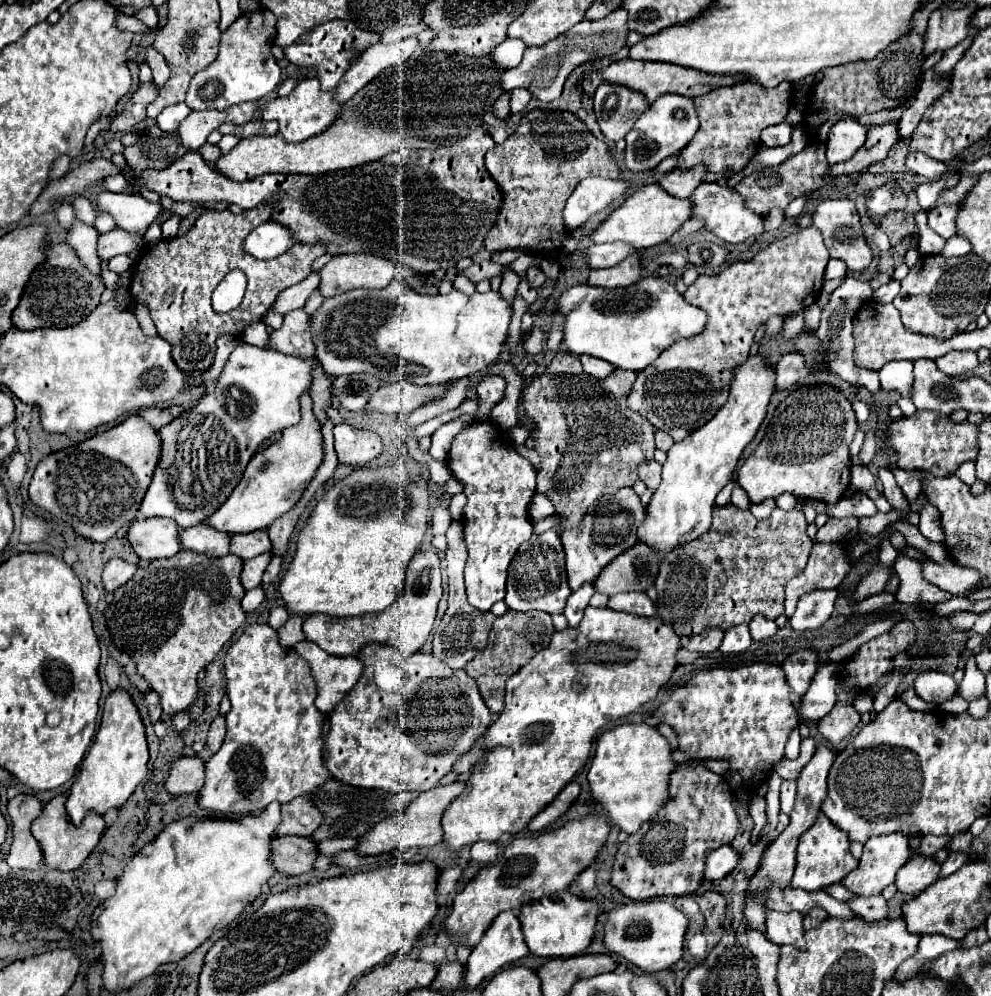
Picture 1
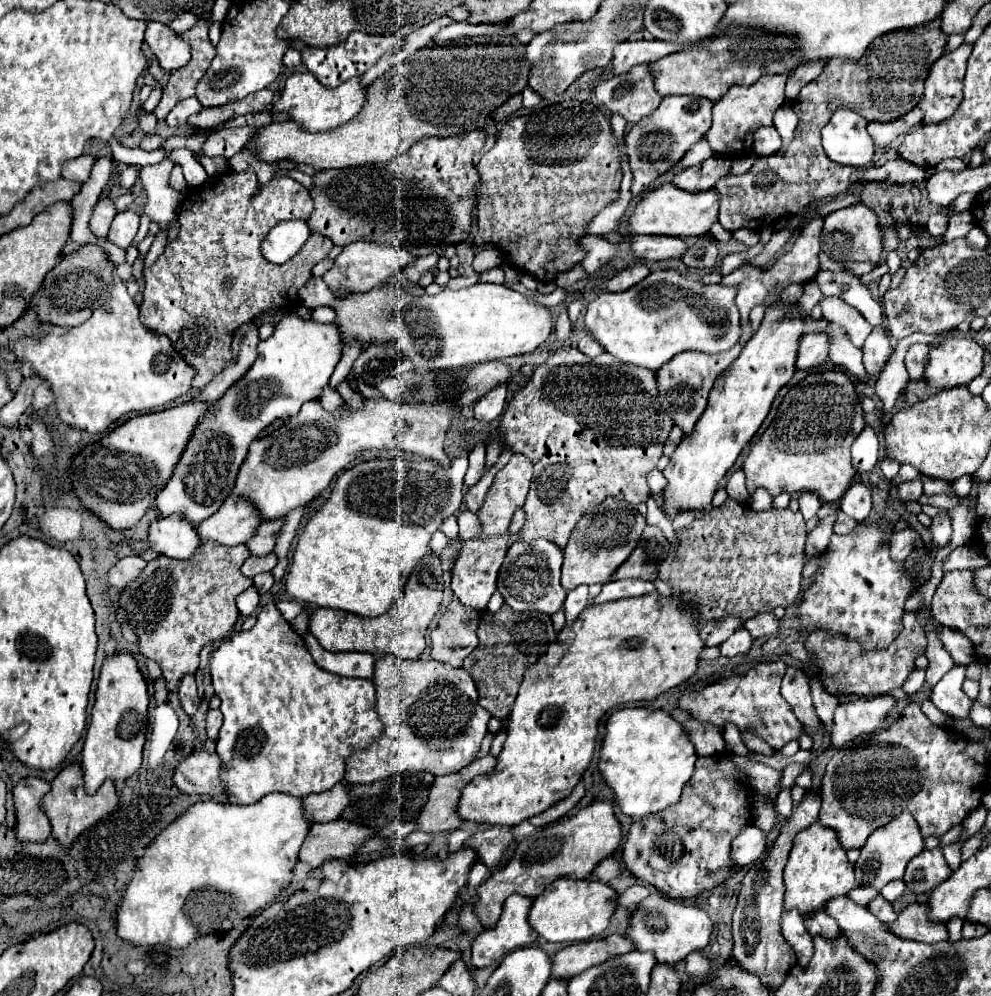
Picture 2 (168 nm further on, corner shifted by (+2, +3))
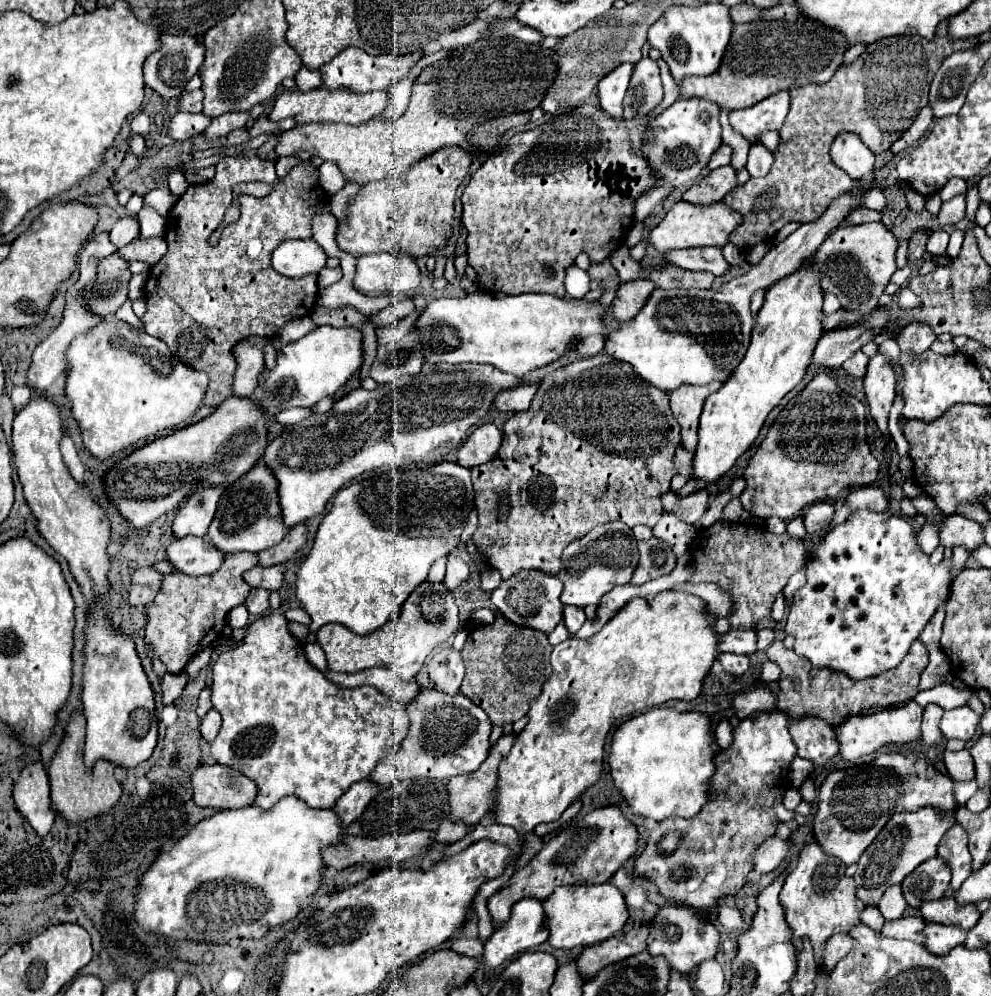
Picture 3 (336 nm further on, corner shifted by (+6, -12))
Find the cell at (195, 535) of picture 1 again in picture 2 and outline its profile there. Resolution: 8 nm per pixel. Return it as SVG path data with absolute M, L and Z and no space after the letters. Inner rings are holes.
M231 493L219 511L197 527L197 533L203 541L211 539L221 545L239 545L249 541L261 523L263 517L257 507L249 499Z

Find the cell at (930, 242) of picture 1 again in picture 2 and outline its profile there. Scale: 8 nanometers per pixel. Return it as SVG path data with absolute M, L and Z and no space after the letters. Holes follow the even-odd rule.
M971 209L963 211L961 215L955 215L955 213L953 213L953 215L949 217L949 229L947 229L947 233L943 235L943 239L945 239L945 241L953 241L953 239L957 239L957 237L965 237L973 227L975 227L975 217L973 217Z

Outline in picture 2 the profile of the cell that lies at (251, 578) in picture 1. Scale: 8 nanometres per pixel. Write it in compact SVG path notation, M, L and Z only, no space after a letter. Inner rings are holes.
M269 553L269 555L265 555L265 557L251 555L251 557L243 563L241 573L243 573L245 577L251 577L251 579L253 579L257 573L271 571L275 565L277 565L277 555L275 555L275 553Z

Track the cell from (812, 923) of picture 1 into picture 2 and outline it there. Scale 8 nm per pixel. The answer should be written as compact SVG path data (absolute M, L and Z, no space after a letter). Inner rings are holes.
M825 911L815 913L815 917L811 917L811 921L805 921L805 923L807 923L807 931L813 937L819 935L819 937L823 937L827 941L835 941L835 939L841 937L841 929L839 929L837 921L831 915L827 915Z

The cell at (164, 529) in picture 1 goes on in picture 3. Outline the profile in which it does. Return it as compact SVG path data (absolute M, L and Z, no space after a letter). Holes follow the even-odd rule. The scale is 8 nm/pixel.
M195 536L175 538L165 552L171 566L177 572L189 576L205 576L209 572L215 572L225 556L213 544L209 544L209 540Z

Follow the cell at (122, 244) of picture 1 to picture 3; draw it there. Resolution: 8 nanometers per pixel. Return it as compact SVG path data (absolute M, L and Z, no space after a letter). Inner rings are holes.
M123 216L109 232L111 236L111 242L117 246L117 248L123 248L125 244L129 244L131 240L135 240L139 236L139 228L137 228L137 222L135 218L131 216Z

